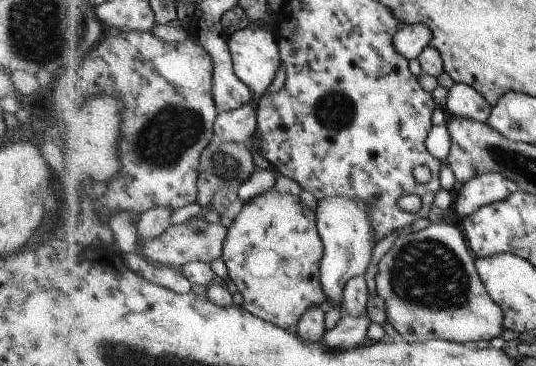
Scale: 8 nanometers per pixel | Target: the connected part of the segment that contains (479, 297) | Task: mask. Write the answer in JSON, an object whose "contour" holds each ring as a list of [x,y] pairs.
{"contour":[[[431,223],[423,230],[401,234],[380,259],[376,292],[385,301],[387,322],[405,341],[445,339],[463,344],[501,336],[505,315],[475,270],[467,243],[455,226]]]}

